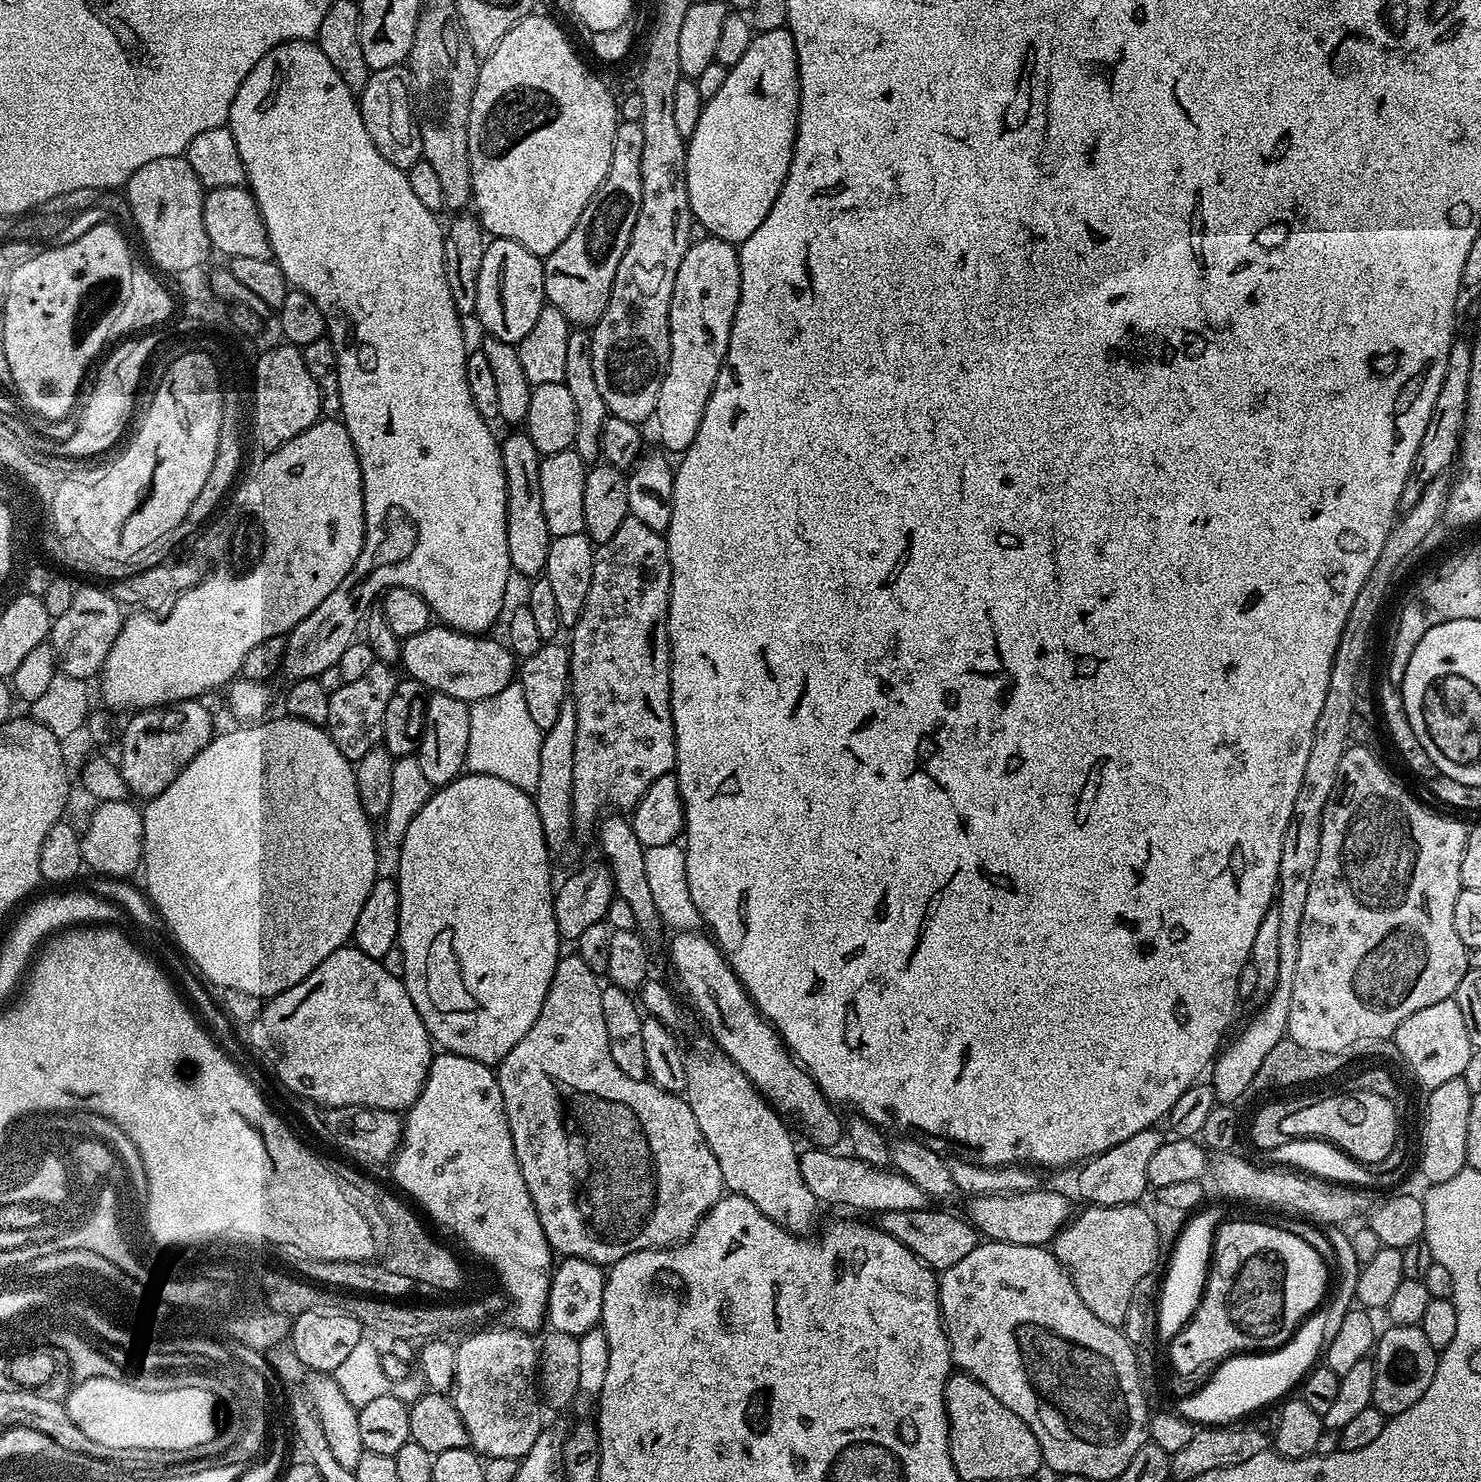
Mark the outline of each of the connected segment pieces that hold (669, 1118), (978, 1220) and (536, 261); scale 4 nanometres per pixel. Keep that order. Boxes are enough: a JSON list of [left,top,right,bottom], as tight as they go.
[[498,955,726,1266],[967,1186,1070,1246],[474,239,546,345]]

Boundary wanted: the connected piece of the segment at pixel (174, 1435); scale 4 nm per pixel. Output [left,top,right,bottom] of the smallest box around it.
[63,1377,218,1454]

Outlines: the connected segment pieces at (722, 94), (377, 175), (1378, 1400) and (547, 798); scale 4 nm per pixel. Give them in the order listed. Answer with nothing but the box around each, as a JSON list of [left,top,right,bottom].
[[684,27,800,246],[227,40,514,680],[1372,1324,1438,1418],[534,698,576,854]]

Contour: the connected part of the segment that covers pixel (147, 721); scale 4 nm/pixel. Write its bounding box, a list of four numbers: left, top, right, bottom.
[118,699,214,798]

